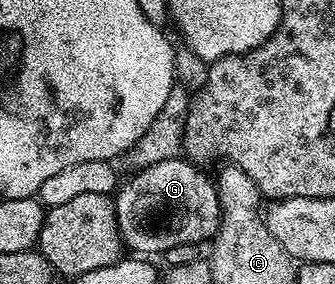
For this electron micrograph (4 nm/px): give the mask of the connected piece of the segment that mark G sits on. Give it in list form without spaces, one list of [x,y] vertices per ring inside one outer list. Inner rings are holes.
[[[187,158],[164,159],[163,162],[138,169],[133,176],[118,187],[114,197],[117,231],[122,243],[141,256],[162,255],[172,246],[203,244],[216,237],[221,227],[221,204],[218,202],[216,183],[201,172],[198,165]]]

